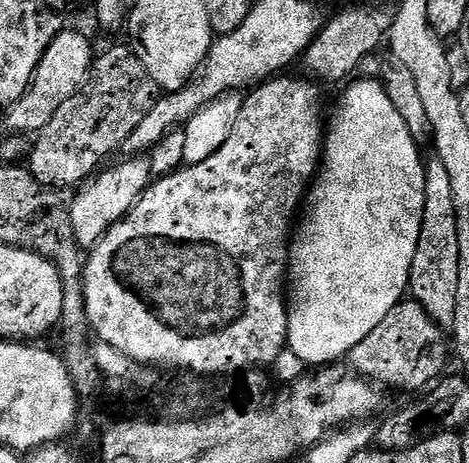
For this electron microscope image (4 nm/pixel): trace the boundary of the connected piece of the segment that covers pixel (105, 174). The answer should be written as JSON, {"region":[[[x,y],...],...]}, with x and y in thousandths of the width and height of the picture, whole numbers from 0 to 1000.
{"region":[[[271,337],[264,350],[247,359],[213,365],[209,374],[186,387],[158,413],[160,430],[147,436],[156,501],[162,518],[177,536],[192,536],[213,523],[262,469],[292,441],[292,432],[311,413],[326,391],[322,343],[313,337]]]}

